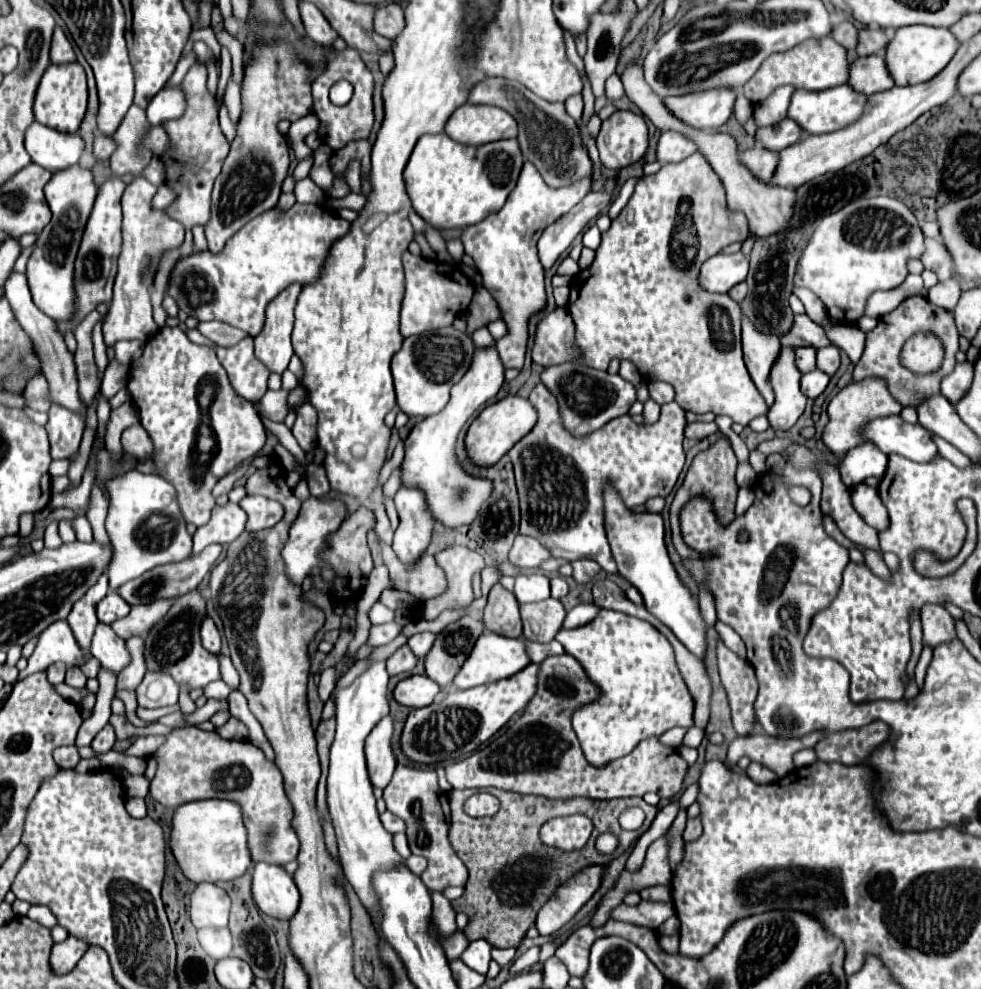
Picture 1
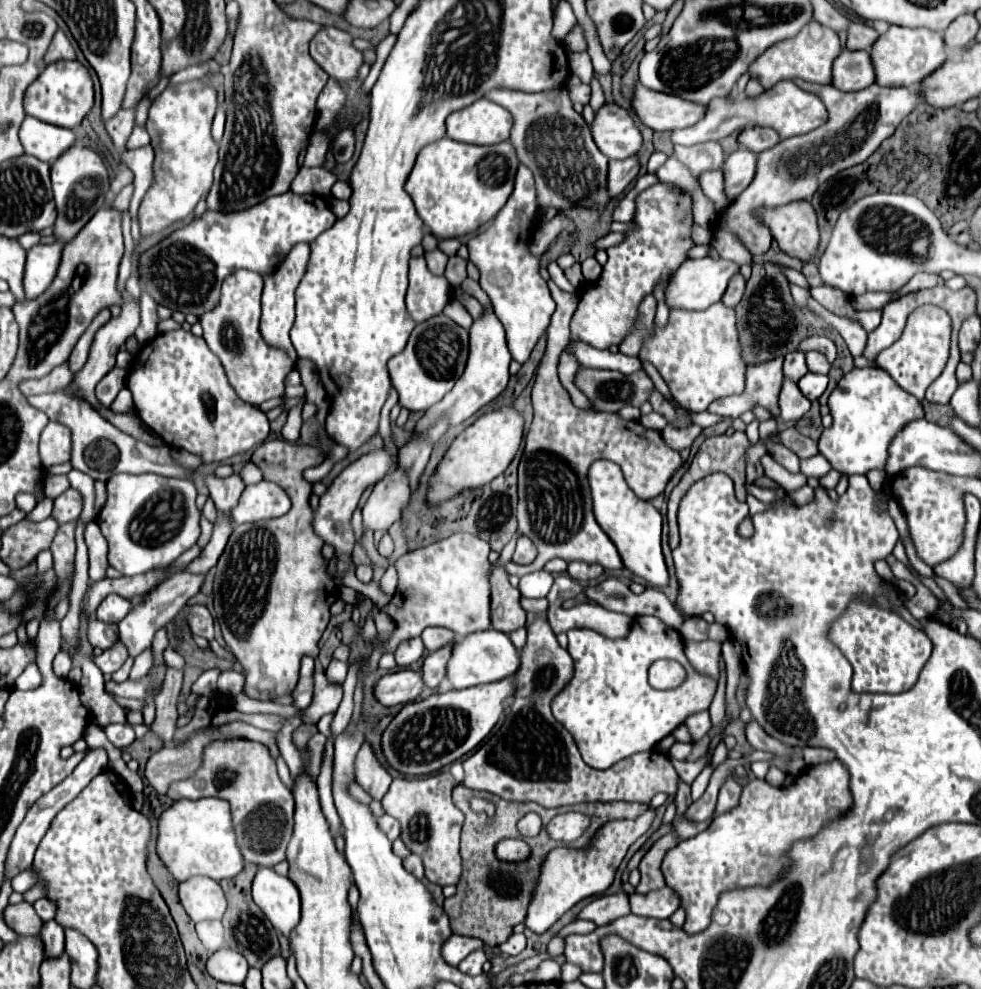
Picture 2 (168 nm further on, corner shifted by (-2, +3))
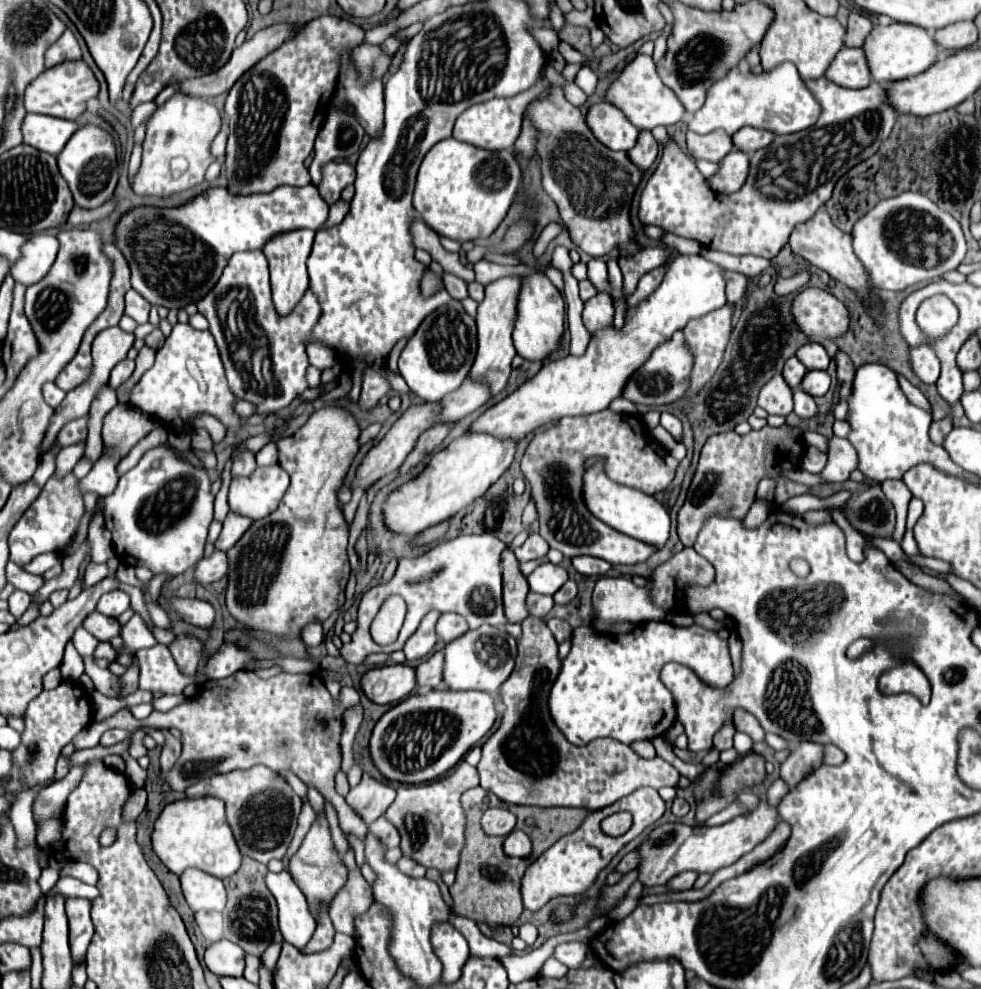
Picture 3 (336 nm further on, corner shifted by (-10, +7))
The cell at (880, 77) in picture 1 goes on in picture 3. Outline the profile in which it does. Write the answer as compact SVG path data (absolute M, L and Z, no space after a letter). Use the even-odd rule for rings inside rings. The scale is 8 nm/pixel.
M841 49L827 69L825 77L837 85L851 87L851 89L861 89L867 87L871 81L871 71L865 59L863 49Z

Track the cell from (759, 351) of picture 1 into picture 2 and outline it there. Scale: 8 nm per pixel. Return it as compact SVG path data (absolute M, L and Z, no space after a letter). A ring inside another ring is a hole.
M783 357L763 365L751 365L747 369L745 389L739 395L731 395L727 401L719 399L709 405L711 413L739 417L751 411L755 405L765 407L775 419L779 417L779 391L783 385Z

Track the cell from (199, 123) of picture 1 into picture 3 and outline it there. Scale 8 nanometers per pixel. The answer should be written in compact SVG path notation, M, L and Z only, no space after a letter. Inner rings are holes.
M175 93L165 101L147 123L147 137L143 143L143 163L133 181L133 191L143 197L171 197L205 181L207 167L215 161L211 143L221 127L221 113L203 97Z

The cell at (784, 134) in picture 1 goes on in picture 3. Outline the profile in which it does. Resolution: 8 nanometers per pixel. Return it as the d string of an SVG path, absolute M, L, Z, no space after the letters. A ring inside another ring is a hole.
M743 127L733 135L733 143L737 149L745 151L745 153L753 153L757 149L767 147L773 141L773 133L765 131L765 129L755 129L755 127Z

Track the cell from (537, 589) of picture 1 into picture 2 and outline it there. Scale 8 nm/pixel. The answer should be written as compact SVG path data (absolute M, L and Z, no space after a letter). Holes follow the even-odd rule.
M541 569L541 571L521 577L519 591L523 597L547 597L551 585L553 585L553 575Z

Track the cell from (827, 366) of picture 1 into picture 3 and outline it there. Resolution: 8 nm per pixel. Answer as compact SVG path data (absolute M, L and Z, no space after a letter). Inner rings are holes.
M807 343L803 347L799 347L799 351L795 353L795 357L807 367L807 369L827 369L831 359L827 355L827 351L823 349L823 345L817 343Z

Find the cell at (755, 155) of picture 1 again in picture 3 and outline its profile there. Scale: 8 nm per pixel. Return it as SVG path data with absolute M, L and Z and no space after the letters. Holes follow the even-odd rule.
M733 149L721 163L721 169L715 177L709 179L715 193L735 193L743 187L749 173L749 155Z

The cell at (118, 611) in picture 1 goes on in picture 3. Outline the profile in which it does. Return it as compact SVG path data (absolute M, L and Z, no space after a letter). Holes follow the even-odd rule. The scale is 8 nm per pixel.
M121 589L105 593L97 603L99 613L103 613L107 617L115 617L115 619L127 609L129 609L129 595L125 591L121 591Z

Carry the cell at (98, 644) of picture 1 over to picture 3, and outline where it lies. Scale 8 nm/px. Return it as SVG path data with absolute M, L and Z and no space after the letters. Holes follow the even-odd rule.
M91 613L85 621L83 621L83 627L93 633L99 641L109 641L113 637L117 637L121 633L121 625L117 619L113 617L105 617L101 613Z

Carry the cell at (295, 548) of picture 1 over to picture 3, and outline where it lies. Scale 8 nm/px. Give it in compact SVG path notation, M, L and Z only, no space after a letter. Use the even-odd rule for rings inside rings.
M423 403L423 405L411 405L397 421L395 425L389 429L389 433L375 445L371 447L371 451L363 457L361 465L355 471L355 477L351 481L351 491L353 489L361 489L367 491L375 481L379 481L381 477L397 471L401 467L401 463L405 461L405 457L411 453L411 449L415 447L419 435L435 421L435 413L437 413L437 403Z

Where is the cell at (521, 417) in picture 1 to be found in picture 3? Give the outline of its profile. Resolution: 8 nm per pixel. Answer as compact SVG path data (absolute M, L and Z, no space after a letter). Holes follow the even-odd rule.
M465 433L433 455L425 471L397 489L385 503L385 525L395 533L417 535L447 517L461 511L473 499L481 497L511 465L517 441L497 439L489 433Z

